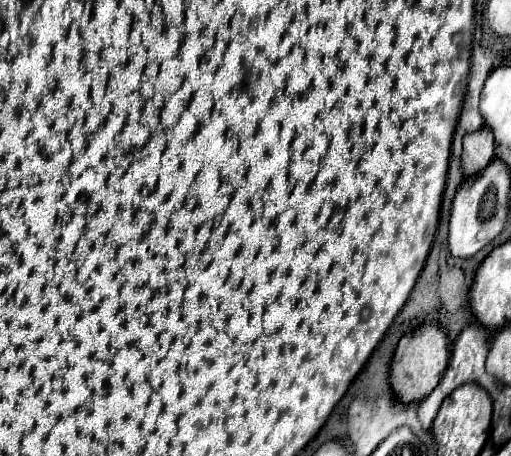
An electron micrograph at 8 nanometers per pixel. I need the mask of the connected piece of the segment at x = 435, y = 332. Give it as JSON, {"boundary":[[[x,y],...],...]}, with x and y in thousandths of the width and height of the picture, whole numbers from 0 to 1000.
{"boundary":[[[828,713],[828,717],[812,721],[804,735],[793,735],[781,748],[777,770],[769,779],[765,827],[761,827],[769,866],[777,871],[777,879],[820,884],[824,875],[832,875],[863,836],[875,792],[879,792],[879,748],[863,717]]]}

